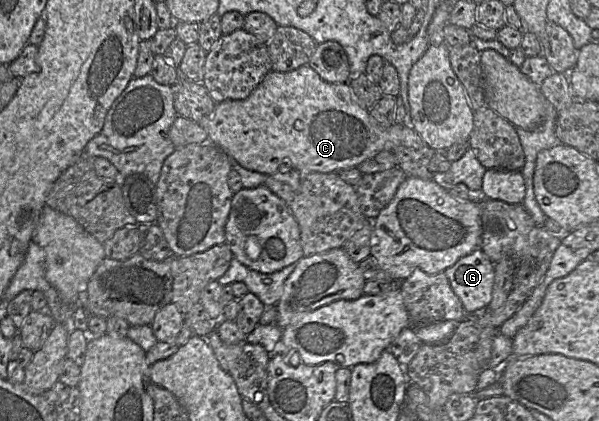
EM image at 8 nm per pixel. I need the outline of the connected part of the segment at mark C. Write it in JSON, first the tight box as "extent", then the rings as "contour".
{"extent":[199,64,426,175],"contour":[[[307,64],[290,72],[269,71],[246,99],[216,103],[213,112],[199,125],[207,132],[208,142],[218,146],[230,159],[245,169],[264,175],[290,170],[335,173],[357,168],[383,150],[393,150],[399,146],[420,149],[426,145],[414,128],[404,124],[381,126],[369,110],[353,100],[349,83],[326,82]]]}

